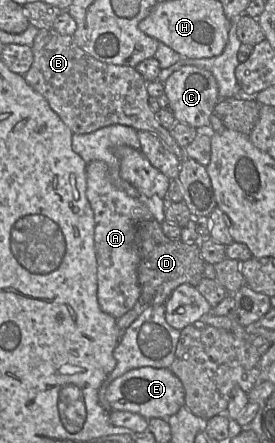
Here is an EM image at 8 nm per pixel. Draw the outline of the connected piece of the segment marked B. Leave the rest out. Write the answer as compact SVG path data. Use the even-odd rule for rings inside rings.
M53 28L39 29L31 48L34 59L24 79L48 101L73 133L90 133L108 125L123 124L154 134L179 161L186 158L185 149L156 119L148 103L147 82L135 67L99 61L80 48L73 36L62 35Z

